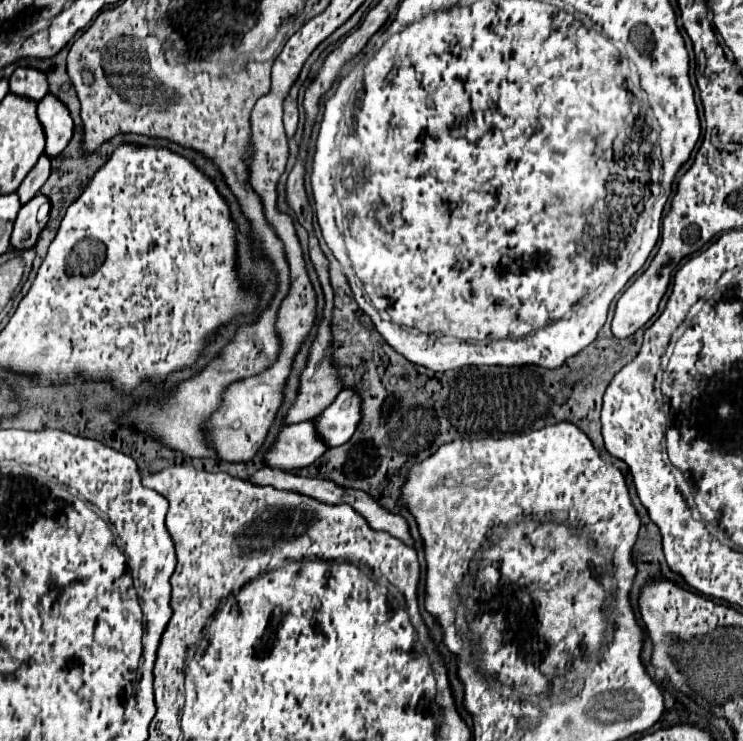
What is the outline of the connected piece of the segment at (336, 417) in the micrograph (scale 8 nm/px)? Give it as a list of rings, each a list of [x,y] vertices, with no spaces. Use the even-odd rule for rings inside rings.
[[[341,390],[333,404],[329,404],[317,418],[313,418],[317,438],[327,448],[345,444],[353,436],[357,420],[361,420],[359,408],[357,394],[353,390]]]

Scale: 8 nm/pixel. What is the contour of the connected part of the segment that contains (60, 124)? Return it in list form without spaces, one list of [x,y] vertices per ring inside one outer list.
[[[47,94],[45,100],[37,104],[37,118],[45,132],[45,156],[59,156],[73,136],[73,120],[69,116],[69,110]]]

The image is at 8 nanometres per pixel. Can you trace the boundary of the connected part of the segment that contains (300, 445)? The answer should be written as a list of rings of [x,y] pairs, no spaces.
[[[313,420],[287,426],[279,432],[273,446],[267,448],[261,456],[261,462],[267,468],[277,470],[297,470],[311,466],[317,458],[323,456],[327,448],[313,436]]]

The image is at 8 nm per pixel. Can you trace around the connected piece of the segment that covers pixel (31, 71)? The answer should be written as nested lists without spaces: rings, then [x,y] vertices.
[[[17,68],[9,78],[9,92],[39,102],[47,94],[45,76],[41,76],[35,68]]]

